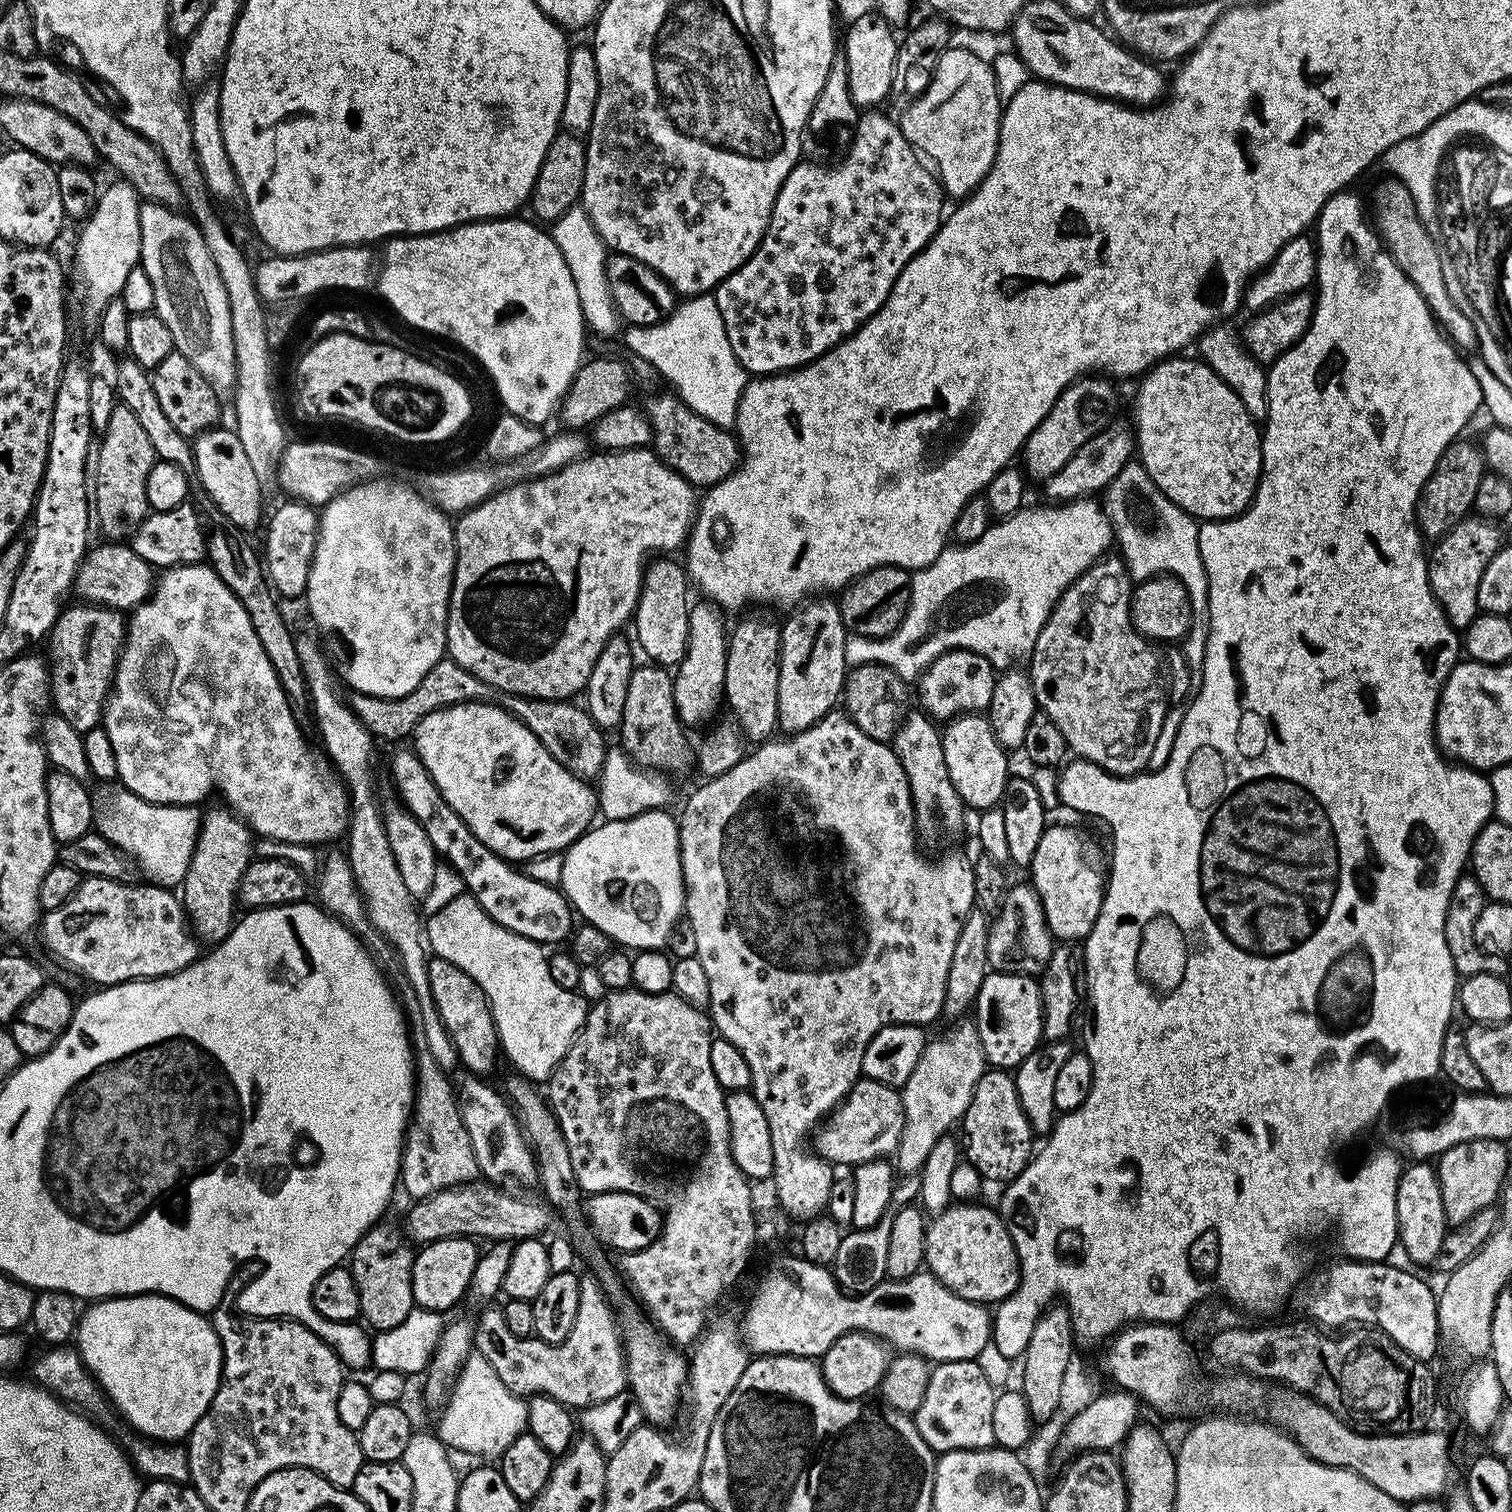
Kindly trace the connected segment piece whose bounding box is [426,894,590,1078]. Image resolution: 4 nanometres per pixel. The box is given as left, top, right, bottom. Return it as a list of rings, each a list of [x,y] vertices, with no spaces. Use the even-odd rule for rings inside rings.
[[[467,894],[454,897],[449,904],[442,905],[426,920],[426,944],[432,952],[436,951],[433,953],[439,959],[462,970],[480,989],[480,994],[488,1006],[488,1013],[492,1016],[492,1027],[496,1030],[499,1051],[502,1056],[504,1052],[505,1058],[516,1067],[513,1069],[525,1078],[547,1077],[557,1063],[558,1053],[584,1025],[590,1004],[579,991],[558,986],[558,982],[550,978],[545,953],[540,953],[543,952],[541,945],[496,924],[481,910],[480,903]]]

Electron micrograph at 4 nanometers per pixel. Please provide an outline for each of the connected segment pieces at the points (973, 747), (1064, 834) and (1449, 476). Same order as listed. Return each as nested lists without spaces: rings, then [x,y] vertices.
[[[980,714],[957,716],[943,725],[940,741],[949,782],[959,794],[960,801],[969,809],[993,809],[1001,801],[1003,788],[1010,779],[1009,753],[993,741],[987,719]]]
[[[1068,824],[1051,825],[1045,827],[1032,854],[1030,871],[1030,887],[1040,900],[1049,935],[1060,942],[1083,941],[1104,901],[1106,864],[1100,861],[1099,850],[1078,829]]]
[[[1460,438],[1444,451],[1416,502],[1416,526],[1421,537],[1435,542],[1473,511],[1474,494],[1478,494],[1485,471],[1483,455],[1475,443],[1467,444],[1464,438]]]

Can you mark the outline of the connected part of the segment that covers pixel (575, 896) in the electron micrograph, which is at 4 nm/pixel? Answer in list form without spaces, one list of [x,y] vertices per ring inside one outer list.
[[[649,810],[625,820],[609,819],[607,823],[600,825],[597,823],[595,826],[589,827],[588,831],[583,836],[579,836],[563,853],[562,859],[564,861],[560,864],[558,887],[564,893],[564,899],[574,909],[575,915],[577,917],[580,915],[582,919],[589,920],[602,935],[609,936],[610,939],[617,940],[620,944],[625,944],[626,947],[632,948],[631,950],[663,949],[665,947],[663,944],[667,942],[668,935],[672,932],[672,927],[679,920],[681,923],[684,910],[684,884],[680,874],[680,827],[677,817],[673,813],[671,816],[668,810]]]

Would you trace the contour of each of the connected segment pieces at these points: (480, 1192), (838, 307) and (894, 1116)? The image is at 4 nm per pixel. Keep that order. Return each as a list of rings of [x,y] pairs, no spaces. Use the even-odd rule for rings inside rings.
[[[469,1182],[424,1196],[411,1205],[413,1208],[404,1220],[403,1235],[408,1235],[409,1241],[417,1240],[420,1246],[451,1236],[485,1236],[488,1242],[519,1242],[539,1237],[540,1231],[552,1220],[553,1213],[548,1204],[539,1195],[523,1196],[520,1192],[507,1192],[502,1187],[492,1182]]]
[[[868,110],[856,121],[856,130],[852,133],[852,142],[848,151],[843,153],[835,162],[821,166],[816,162],[798,162],[790,170],[786,182],[778,190],[778,198],[774,202],[772,217],[768,220],[768,229],[754,250],[752,257],[734,274],[730,274],[721,284],[717,284],[714,295],[717,300],[718,311],[722,316],[722,325],[726,330],[733,356],[741,364],[745,372],[756,378],[763,378],[773,374],[791,372],[803,368],[812,360],[826,354],[835,344],[840,344],[852,335],[861,324],[864,324],[886,302],[898,274],[916,255],[923,252],[924,247],[931,242],[932,236],[940,229],[942,211],[940,212],[940,196],[942,189],[937,177],[926,167],[925,161],[912,143],[904,137],[899,123],[888,116],[883,116],[880,110]]]
[[[857,1078],[843,1100],[815,1129],[815,1155],[821,1156],[833,1166],[839,1166],[839,1164],[855,1166],[871,1160],[884,1160],[895,1153],[900,1141],[902,1124],[903,1108],[900,1092],[882,1082]]]

